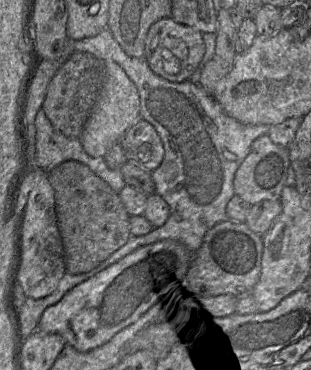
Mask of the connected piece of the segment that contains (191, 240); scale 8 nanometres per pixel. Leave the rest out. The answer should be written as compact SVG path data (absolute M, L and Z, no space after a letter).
M108 27L93 37L73 40L73 52L88 52L101 61L111 59L119 64L128 77L134 82L138 89L140 99L140 117L149 122L161 138L164 157L161 164L152 171L152 179L155 184L155 192L159 194L168 204L170 213L164 224L154 227L149 233L142 236L130 236L128 241L106 260L89 272L81 274L70 274L65 272L60 279L56 289L42 298L26 298L20 307L20 321L22 334L25 337L36 330L40 316L44 310L57 303L64 294L74 286L96 275L108 266L119 261L137 248L160 240L172 239L181 242L193 254L202 244L207 231L221 221L227 220L226 206L234 195L233 180L237 169L250 151L251 145L258 137L265 135L270 130L269 125L247 125L227 115L214 98L198 83L189 80L182 82L171 82L155 74L149 67L145 58L129 56L114 38Z

